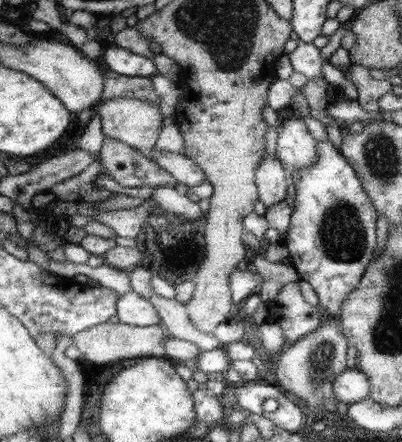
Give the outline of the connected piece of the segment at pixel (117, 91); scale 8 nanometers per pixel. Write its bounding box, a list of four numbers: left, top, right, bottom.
[102,72,162,106]

